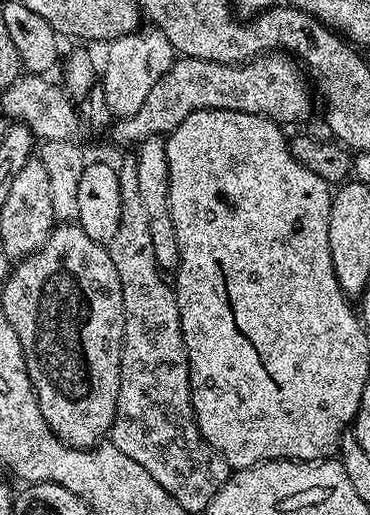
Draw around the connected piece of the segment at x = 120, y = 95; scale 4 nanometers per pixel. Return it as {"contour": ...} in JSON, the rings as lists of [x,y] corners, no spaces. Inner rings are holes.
{"contour":[[[138,29],[132,31],[130,35],[124,35],[118,39],[112,40],[108,44],[109,56],[105,59],[105,76],[100,76],[99,86],[103,89],[103,93],[107,97],[107,105],[111,109],[111,113],[117,119],[126,119],[135,113],[139,113],[143,101],[147,101],[151,89],[155,89],[155,83],[159,81],[159,77],[163,77],[163,73],[167,73],[167,69],[171,69],[175,58],[175,52],[171,41],[165,39],[165,34],[156,29]]]}

